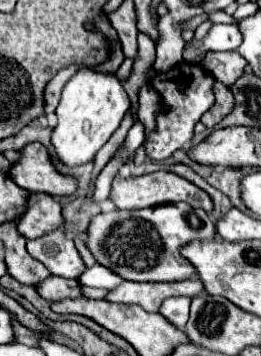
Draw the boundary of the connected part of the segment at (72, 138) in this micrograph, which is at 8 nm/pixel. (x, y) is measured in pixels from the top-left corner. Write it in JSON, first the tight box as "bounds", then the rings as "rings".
{"bounds":[53,67,131,165],"rings":[[[91,67],[79,69],[63,87],[61,103],[57,107],[57,127],[53,129],[53,147],[59,159],[67,165],[83,165],[109,141],[119,127],[131,101],[123,83],[115,73],[95,71]]]}

